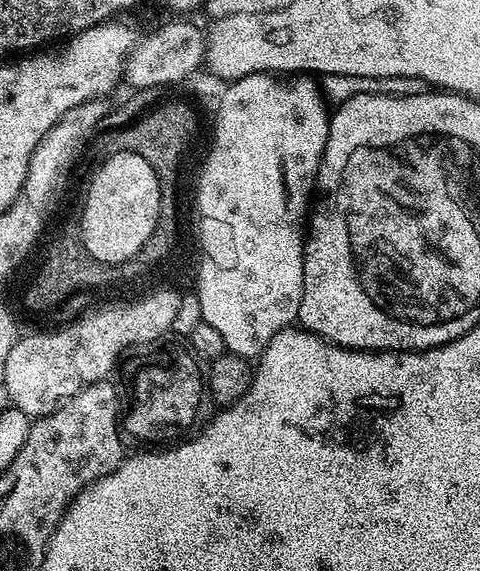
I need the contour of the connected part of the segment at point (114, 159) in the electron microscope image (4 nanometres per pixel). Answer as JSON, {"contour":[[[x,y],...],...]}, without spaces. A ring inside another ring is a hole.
{"contour":[[[116,153],[106,157],[99,167],[91,173],[87,181],[88,193],[84,196],[84,213],[78,222],[79,238],[87,250],[99,264],[119,266],[146,246],[146,238],[154,234],[154,226],[158,222],[160,213],[160,179],[154,174],[150,162],[141,155],[132,153]]]}

